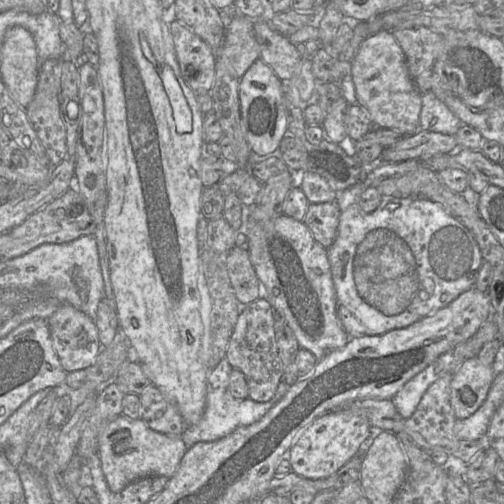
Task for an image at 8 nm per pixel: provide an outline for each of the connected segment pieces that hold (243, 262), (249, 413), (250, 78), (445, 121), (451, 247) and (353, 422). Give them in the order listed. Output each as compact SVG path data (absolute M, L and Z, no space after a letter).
M234 247L225 254L225 264L235 296L243 305L260 297L260 282L246 247Z
M224 358L207 377L206 406L198 423L188 426L181 438L187 449L197 442L213 442L227 436L236 428L248 426L259 421L286 393L289 385L283 380L279 383L272 399L267 402L256 402L249 397L244 400L234 399L228 391L229 376L232 371L229 362Z
M262 59L256 60L239 80L241 126L254 156L265 156L279 149L288 133L288 114L283 98L282 81Z
M432 91L422 94L419 129L455 135L462 121Z
M419 160L377 163L368 167L368 174L363 181L337 192L339 224L336 238L327 248L327 254L336 290L338 316L350 338L381 335L405 328L447 306L460 294L475 286L483 262L479 245L469 229L440 204L424 197L382 196L379 207L372 213L365 213L360 208L361 194L367 188L419 167Z
M338 408L314 419L296 438L288 451L291 472L306 479L327 478L344 466L370 435L367 419L349 408Z

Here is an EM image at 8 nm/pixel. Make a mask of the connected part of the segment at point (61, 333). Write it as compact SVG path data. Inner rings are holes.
M70 304L60 306L47 320L53 349L66 373L85 370L103 349L98 338L95 321Z

